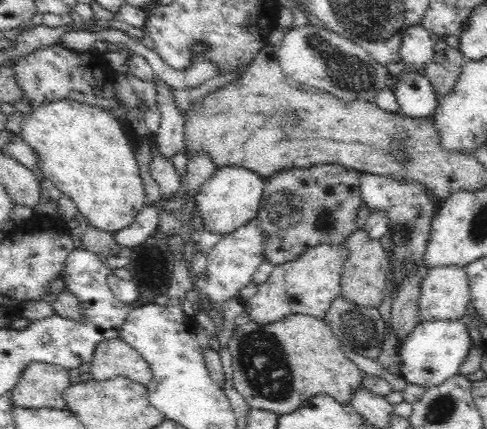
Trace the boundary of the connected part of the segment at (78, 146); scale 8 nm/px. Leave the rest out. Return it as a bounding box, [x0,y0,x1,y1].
[21,99,146,233]

